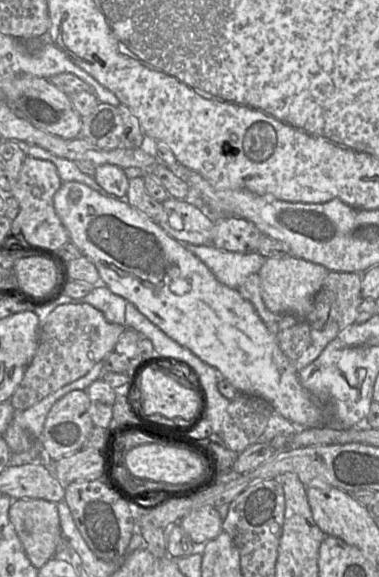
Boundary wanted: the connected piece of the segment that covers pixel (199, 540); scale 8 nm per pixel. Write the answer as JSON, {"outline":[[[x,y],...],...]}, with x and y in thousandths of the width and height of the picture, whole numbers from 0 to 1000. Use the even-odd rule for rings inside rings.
{"outline":[[[538,877],[483,896],[472,912],[517,945],[536,946],[586,920],[586,899],[567,880]]]}

